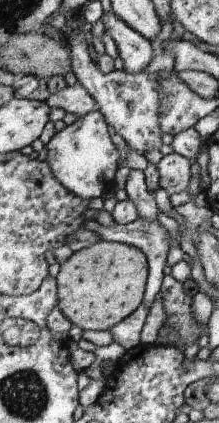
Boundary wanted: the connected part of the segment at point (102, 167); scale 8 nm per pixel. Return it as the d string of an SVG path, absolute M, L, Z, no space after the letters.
M100 111L80 116L63 130L56 132L46 145L49 169L66 190L84 200L100 198L105 192L116 190L114 176L122 164L120 152L110 136L109 125Z

